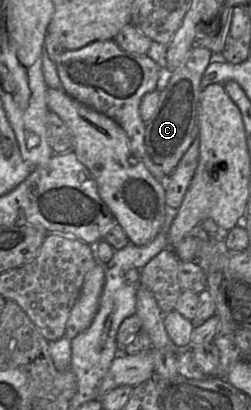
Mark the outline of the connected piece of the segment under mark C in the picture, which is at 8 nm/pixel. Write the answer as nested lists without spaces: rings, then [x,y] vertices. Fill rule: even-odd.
[[[192,47],[183,62],[171,72],[166,86],[146,93],[140,102],[139,113],[146,123],[144,142],[147,154],[169,176],[193,140],[198,137],[199,96],[201,79],[210,64],[212,52],[204,47]]]

